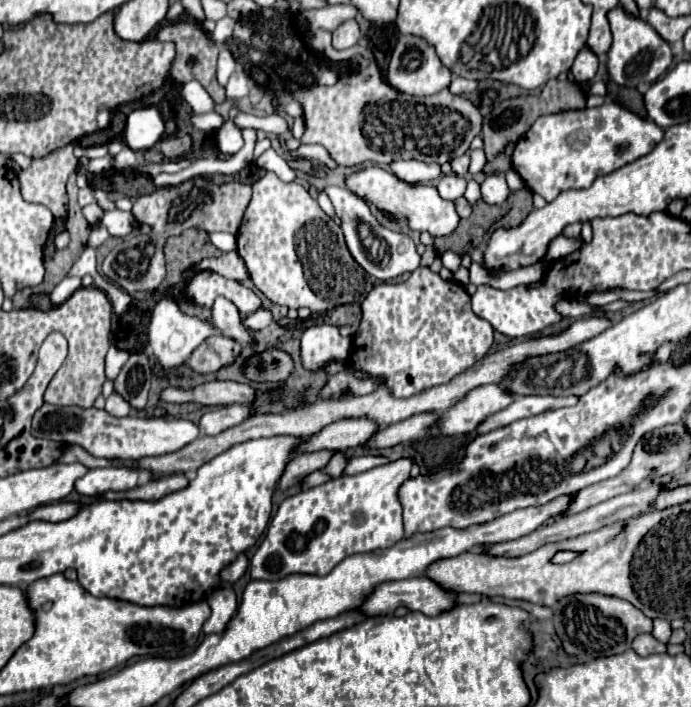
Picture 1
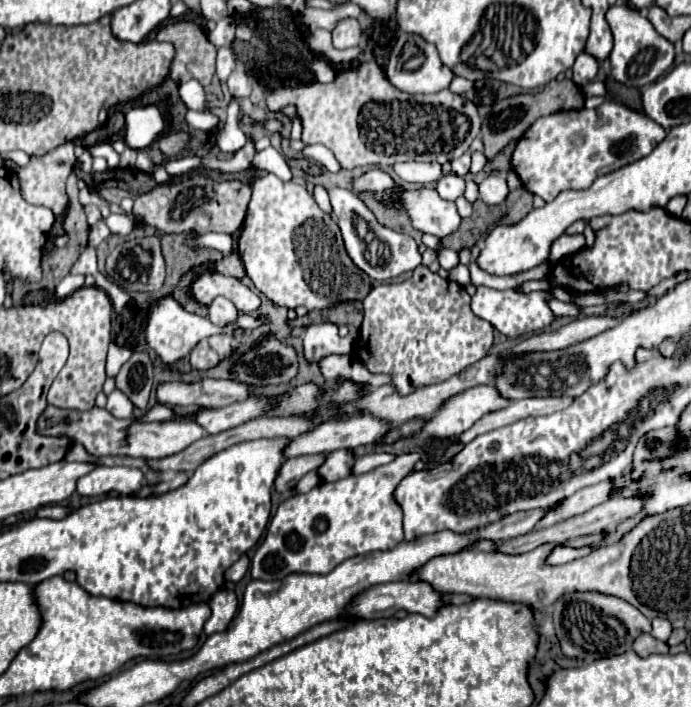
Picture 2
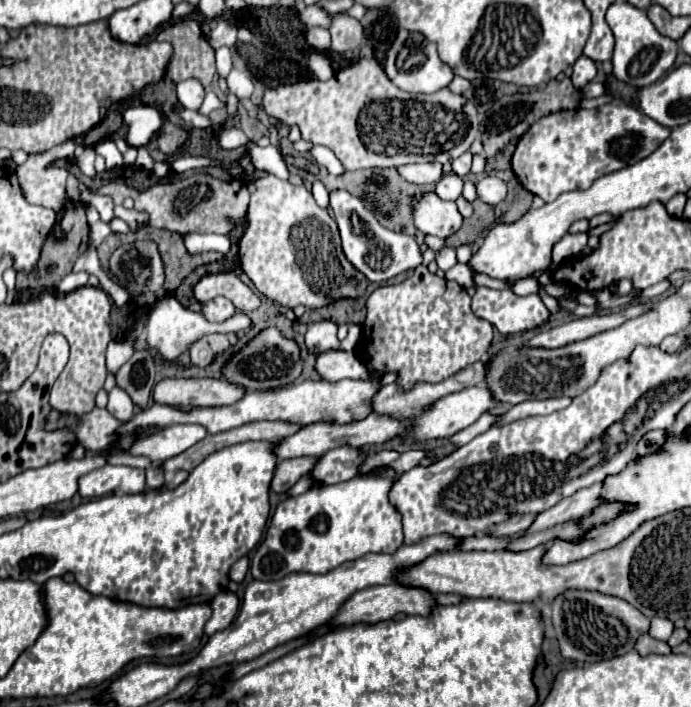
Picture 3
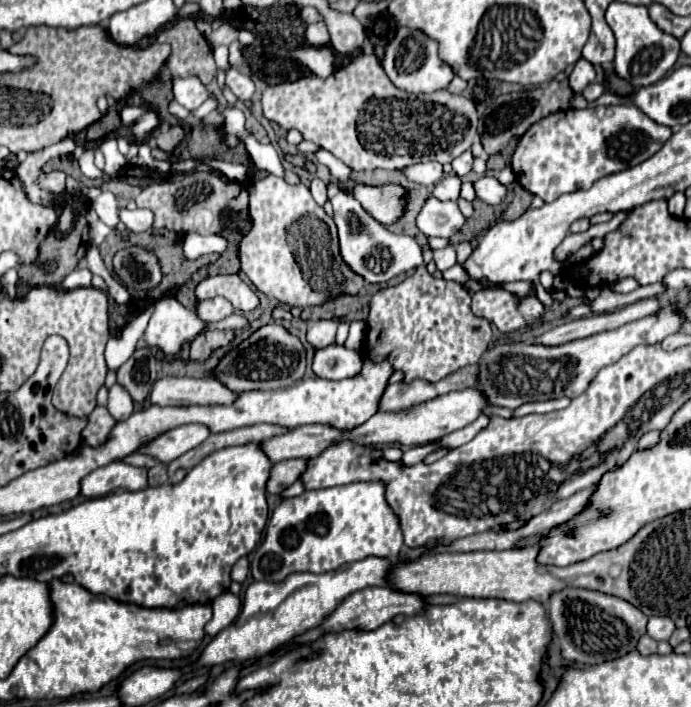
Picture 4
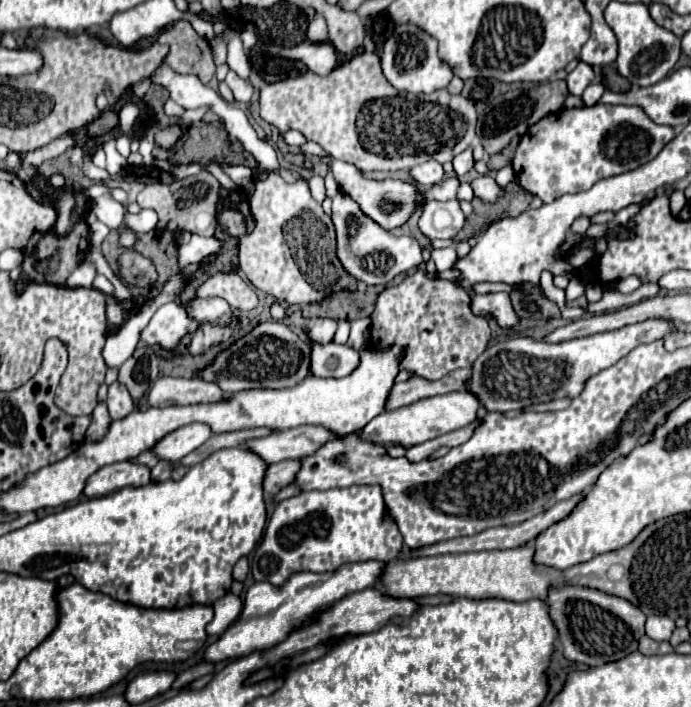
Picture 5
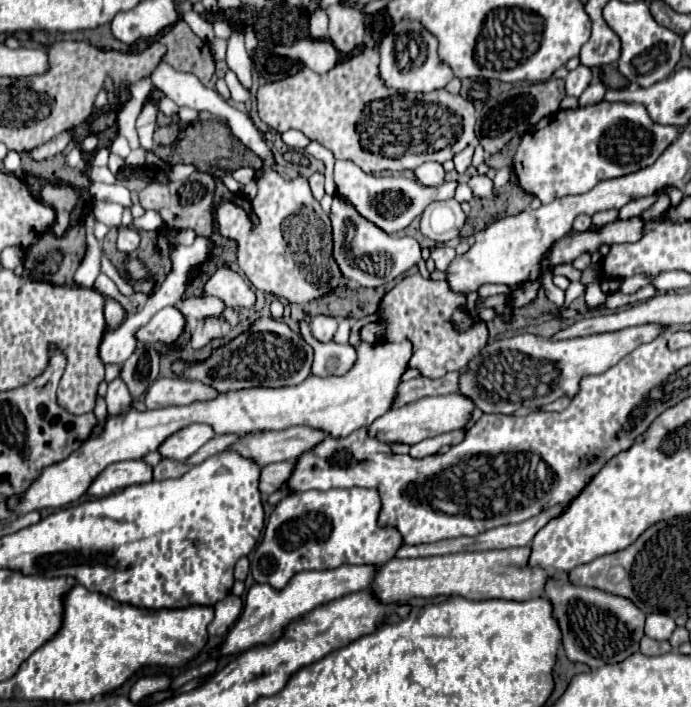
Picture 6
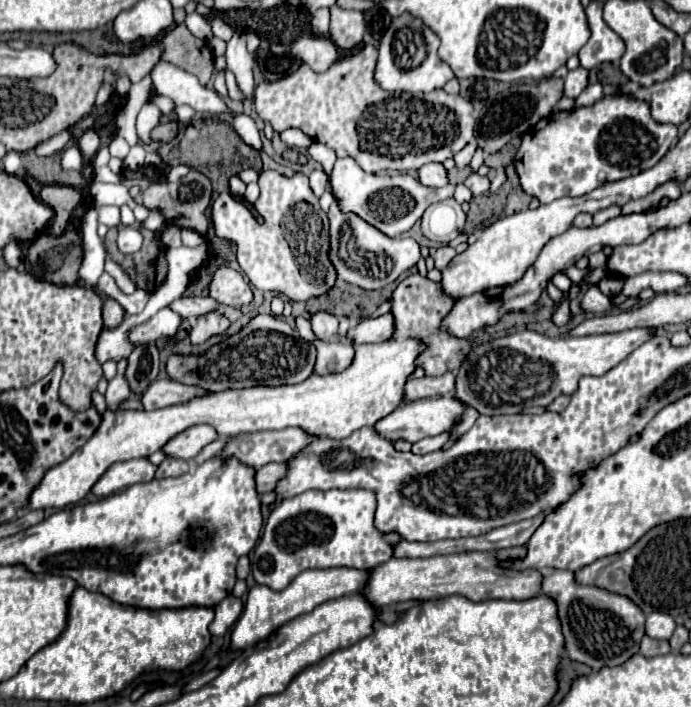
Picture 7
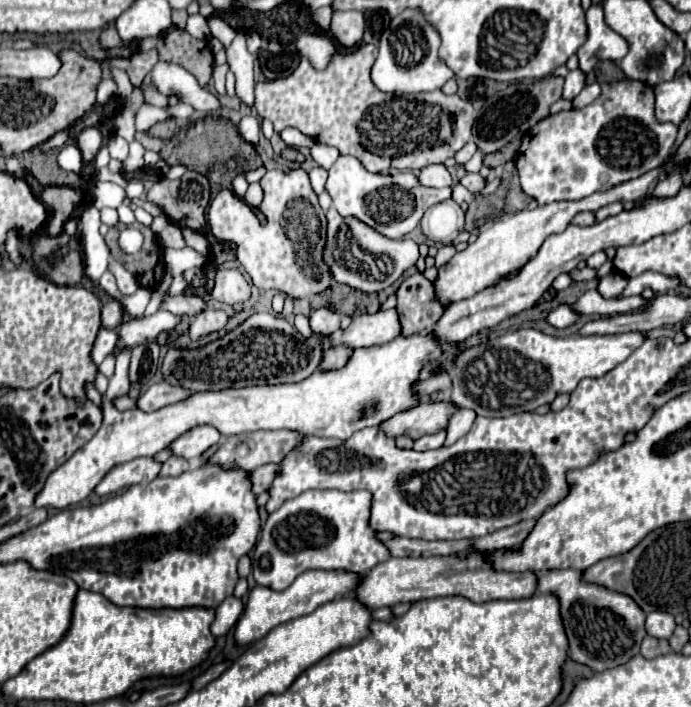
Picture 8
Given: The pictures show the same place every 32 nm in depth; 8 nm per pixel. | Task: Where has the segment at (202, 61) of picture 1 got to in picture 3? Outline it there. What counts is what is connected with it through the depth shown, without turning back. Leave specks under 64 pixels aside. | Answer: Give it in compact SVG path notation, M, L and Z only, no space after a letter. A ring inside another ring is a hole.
M178 20L158 32L160 42L170 42L174 54L168 62L172 80L198 78L204 86L216 76L214 48L208 44L196 20Z

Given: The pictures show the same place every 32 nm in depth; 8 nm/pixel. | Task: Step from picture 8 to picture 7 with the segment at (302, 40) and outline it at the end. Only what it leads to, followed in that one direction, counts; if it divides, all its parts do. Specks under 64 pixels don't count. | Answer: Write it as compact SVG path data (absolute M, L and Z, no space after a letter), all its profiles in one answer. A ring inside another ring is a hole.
M300 36L292 46L290 46L290 54L298 56L300 60L308 62L312 70L316 72L324 72L330 68L330 64L336 60L338 56L338 48L334 46L334 42L326 36Z

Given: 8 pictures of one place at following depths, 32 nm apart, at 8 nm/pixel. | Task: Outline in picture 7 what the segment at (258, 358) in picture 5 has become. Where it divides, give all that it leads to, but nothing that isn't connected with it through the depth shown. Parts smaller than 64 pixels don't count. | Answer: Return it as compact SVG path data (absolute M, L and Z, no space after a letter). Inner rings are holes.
M274 314L254 316L240 332L210 346L204 354L170 354L166 376L186 386L222 392L246 386L282 386L306 380L316 366L316 346L306 342L298 330Z

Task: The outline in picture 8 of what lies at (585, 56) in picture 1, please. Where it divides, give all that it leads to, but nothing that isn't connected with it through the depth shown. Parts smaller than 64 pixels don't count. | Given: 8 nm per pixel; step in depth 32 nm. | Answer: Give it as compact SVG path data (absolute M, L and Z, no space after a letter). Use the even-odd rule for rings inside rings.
M580 70L568 72L566 82L564 82L564 94L562 94L562 98L564 100L574 100L580 94L582 88L584 88L584 74Z

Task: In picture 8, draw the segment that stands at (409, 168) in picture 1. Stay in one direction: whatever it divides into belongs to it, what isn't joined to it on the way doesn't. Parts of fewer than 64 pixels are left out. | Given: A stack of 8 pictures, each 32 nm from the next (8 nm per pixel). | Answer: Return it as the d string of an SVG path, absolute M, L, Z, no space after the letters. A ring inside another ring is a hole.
M432 164L432 166L428 166L428 168L422 168L418 180L420 180L424 186L430 186L430 188L454 186L452 176L450 176L450 172L446 170L444 164Z

